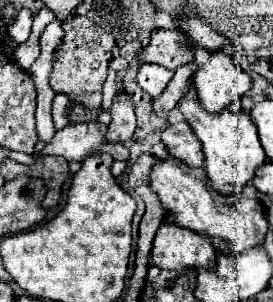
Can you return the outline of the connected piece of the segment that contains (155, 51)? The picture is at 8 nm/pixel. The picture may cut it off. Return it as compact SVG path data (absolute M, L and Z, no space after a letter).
M153 29L151 41L141 49L137 59L141 63L157 63L171 71L193 61L193 47L189 45L189 37L177 29Z

